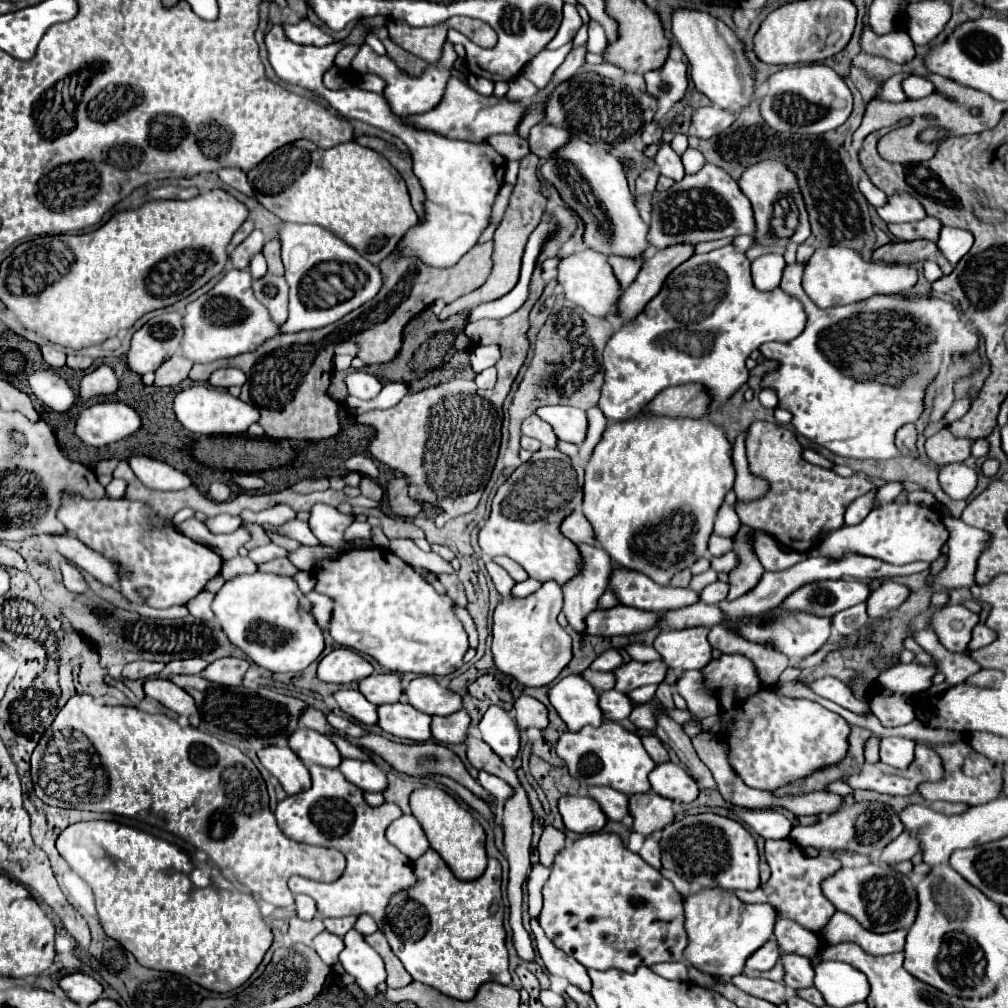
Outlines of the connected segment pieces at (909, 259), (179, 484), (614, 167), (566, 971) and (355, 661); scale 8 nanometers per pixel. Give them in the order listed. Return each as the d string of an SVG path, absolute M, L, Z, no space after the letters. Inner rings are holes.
M914 240L914 242L896 242L886 244L872 254L874 262L886 262L886 264L914 264L914 262L936 262L944 274L950 274L954 268L950 262L940 254L938 246L928 240Z
M134 456L128 460L134 474L152 490L184 490L190 488L192 482L184 472L174 470L170 464L152 460L146 456Z
M570 136L570 142L540 166L540 176L558 190L566 208L584 222L582 240L588 248L606 256L622 254L624 258L638 258L648 250L648 224L638 216L622 166L610 152L596 152L588 142Z
M532 918L532 932L534 932L534 938L536 938L536 946L538 946L538 952L540 952L540 958L544 960L544 966L550 974L554 976L562 976L566 978L570 984L578 986L580 990L584 992L590 992L590 976L586 972L586 968L576 960L576 958L570 958L566 952L558 950L544 934L544 930L540 928L538 920Z
M350 648L332 650L318 664L318 678L322 682L348 684L372 674L372 664Z

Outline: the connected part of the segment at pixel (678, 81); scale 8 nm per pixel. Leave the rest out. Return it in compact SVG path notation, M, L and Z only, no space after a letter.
M668 58L660 70L644 74L646 88L652 96L666 102L680 102L688 90L688 64Z

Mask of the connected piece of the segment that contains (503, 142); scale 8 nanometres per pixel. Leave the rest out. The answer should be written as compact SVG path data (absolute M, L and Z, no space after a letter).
M496 134L488 138L488 144L502 154L506 160L522 160L530 150L528 150L528 140L518 138L516 134Z

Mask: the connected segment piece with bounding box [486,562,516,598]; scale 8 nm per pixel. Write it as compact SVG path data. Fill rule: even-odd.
M486 562L486 570L488 570L488 574L490 574L490 578L492 578L494 586L496 586L496 590L500 592L500 596L508 598L512 586L514 586L516 582L514 582L514 580L506 574L506 570L500 568L496 562Z

